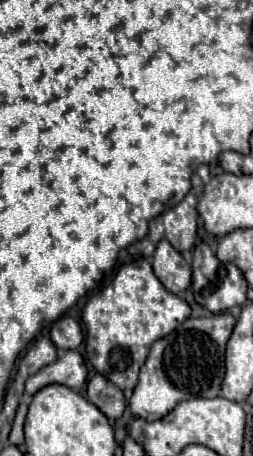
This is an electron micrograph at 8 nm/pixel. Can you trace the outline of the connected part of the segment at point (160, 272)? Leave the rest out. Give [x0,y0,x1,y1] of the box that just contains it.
[154,240,192,294]

